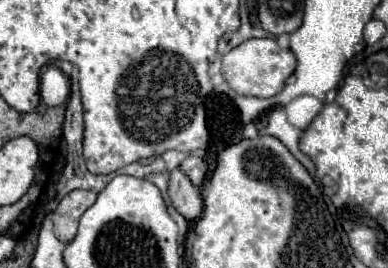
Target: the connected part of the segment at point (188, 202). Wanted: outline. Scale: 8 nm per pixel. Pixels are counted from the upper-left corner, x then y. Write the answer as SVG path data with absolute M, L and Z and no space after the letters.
M181 168L171 170L171 178L169 178L169 198L171 198L173 206L189 222L193 222L195 218L199 218L199 214L203 212L201 192L199 192L197 186L193 186L193 182L189 180L189 176L181 172Z

